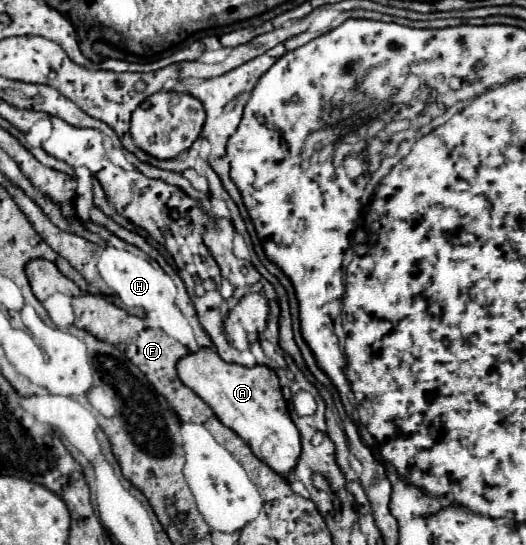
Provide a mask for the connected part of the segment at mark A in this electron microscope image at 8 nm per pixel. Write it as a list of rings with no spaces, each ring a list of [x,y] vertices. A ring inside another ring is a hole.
[[[200,347],[198,351],[188,351],[184,357],[180,357],[176,371],[180,381],[214,411],[222,425],[242,437],[260,461],[282,477],[294,469],[300,457],[300,435],[290,419],[278,375],[272,369],[264,365],[244,367],[228,363],[220,359],[214,347]]]

